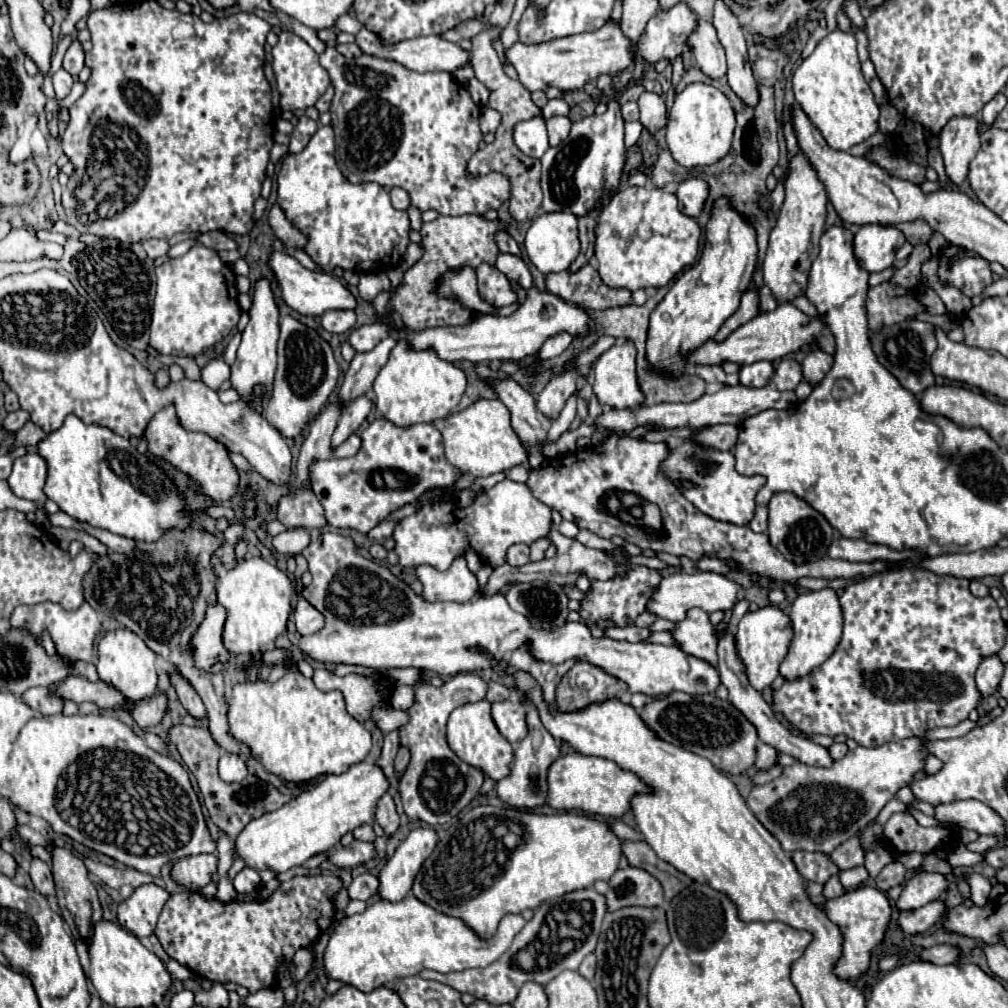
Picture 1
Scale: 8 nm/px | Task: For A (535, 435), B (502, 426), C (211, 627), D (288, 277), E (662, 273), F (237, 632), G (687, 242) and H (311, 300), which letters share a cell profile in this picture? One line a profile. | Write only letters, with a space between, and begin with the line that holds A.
A
B
C
D H
E G
F

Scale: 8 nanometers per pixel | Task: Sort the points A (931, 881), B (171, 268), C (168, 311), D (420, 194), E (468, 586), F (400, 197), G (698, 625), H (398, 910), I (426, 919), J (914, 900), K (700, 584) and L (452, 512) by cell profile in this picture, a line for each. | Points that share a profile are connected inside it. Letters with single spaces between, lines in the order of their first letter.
A J
B C
D
E
F
G
H I
K
L

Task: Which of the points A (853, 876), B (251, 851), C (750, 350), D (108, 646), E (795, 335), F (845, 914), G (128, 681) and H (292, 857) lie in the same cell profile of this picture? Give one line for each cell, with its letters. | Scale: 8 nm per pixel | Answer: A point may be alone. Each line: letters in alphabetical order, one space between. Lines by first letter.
A
B H
C E
D G
F

